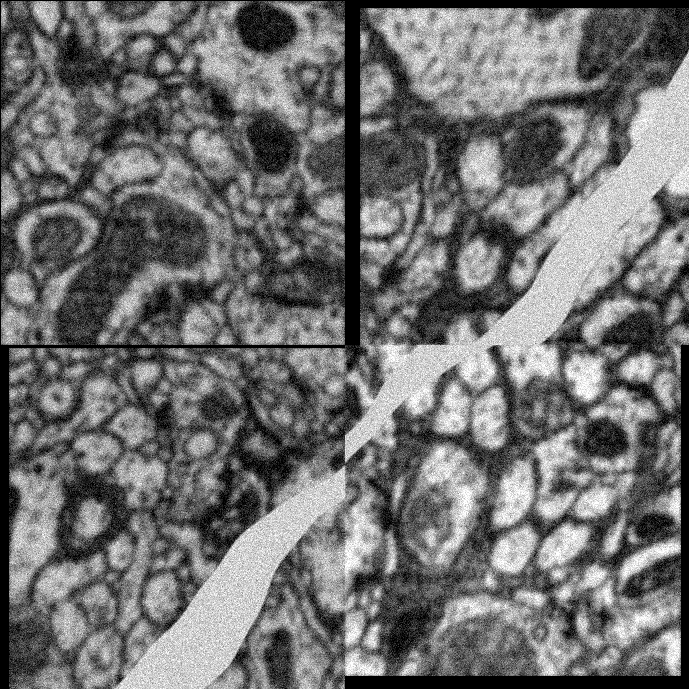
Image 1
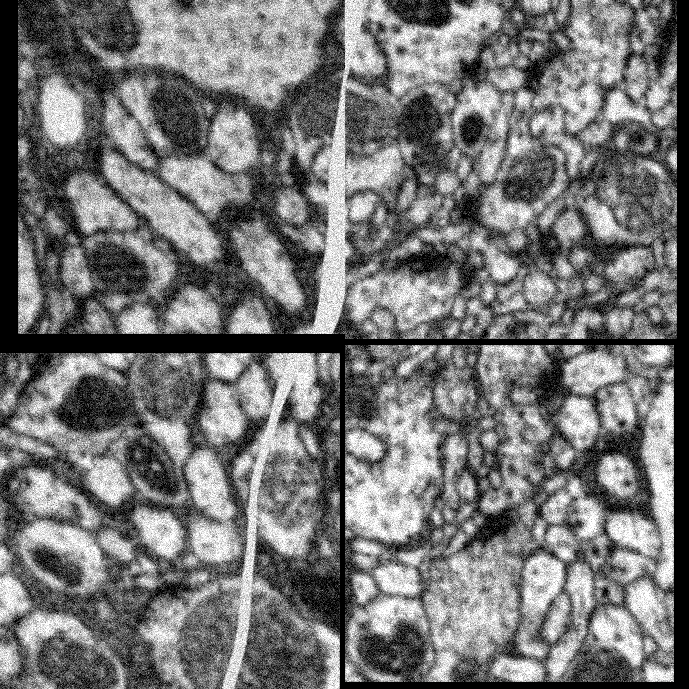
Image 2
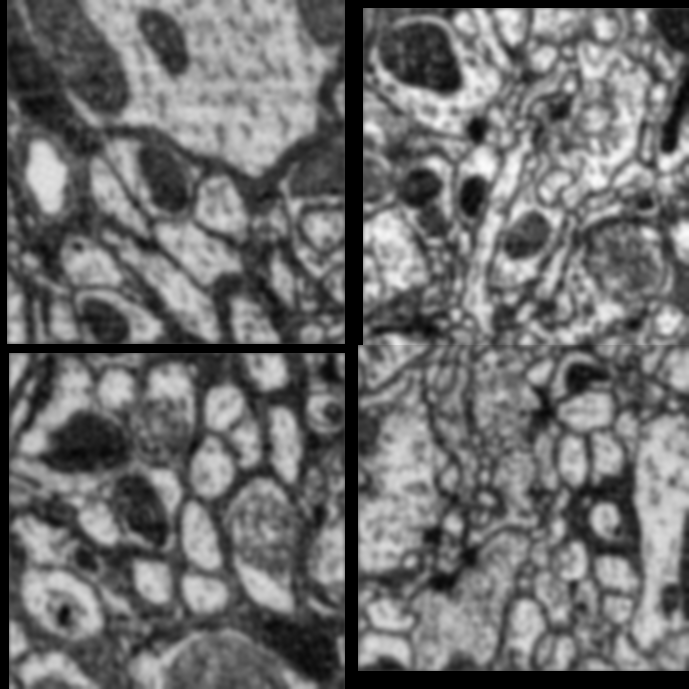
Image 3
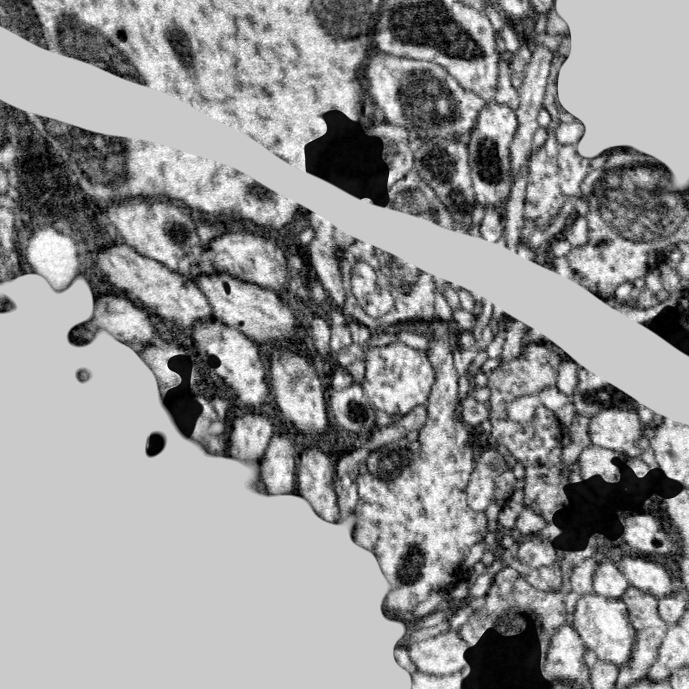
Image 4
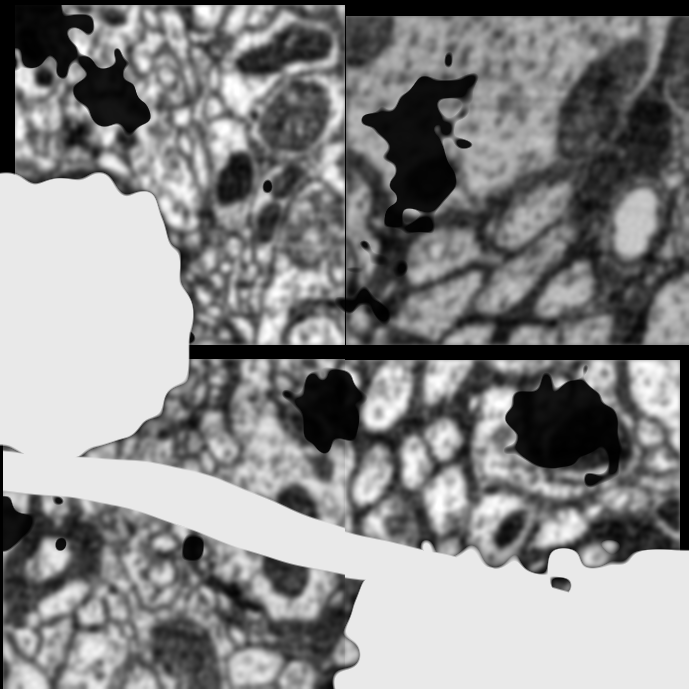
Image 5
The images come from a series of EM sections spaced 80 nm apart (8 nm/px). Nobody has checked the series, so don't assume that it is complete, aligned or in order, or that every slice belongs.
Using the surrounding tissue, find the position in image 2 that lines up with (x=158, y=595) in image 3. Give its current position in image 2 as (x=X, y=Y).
(x=172, y=554)

